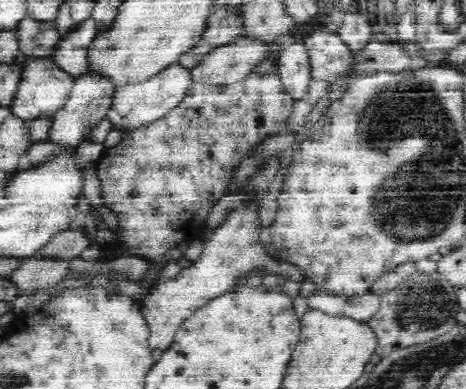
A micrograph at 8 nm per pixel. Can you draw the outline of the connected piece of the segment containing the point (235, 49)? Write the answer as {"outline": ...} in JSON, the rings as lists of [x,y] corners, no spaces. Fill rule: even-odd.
{"outline":[[[240,37],[235,43],[221,46],[209,52],[198,65],[191,69],[192,79],[218,85],[242,81],[247,79],[254,67],[260,65],[262,61],[275,62],[280,57],[284,47],[285,45],[280,39],[263,41],[252,37]]]}

